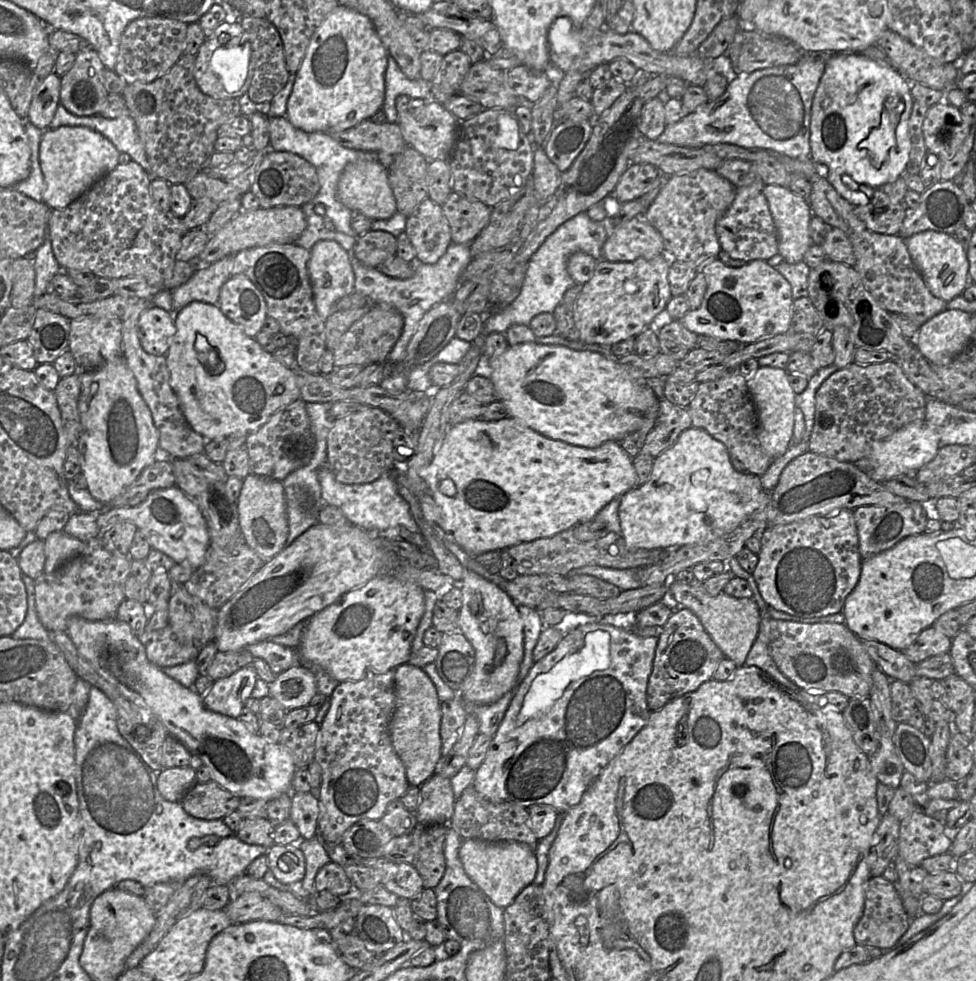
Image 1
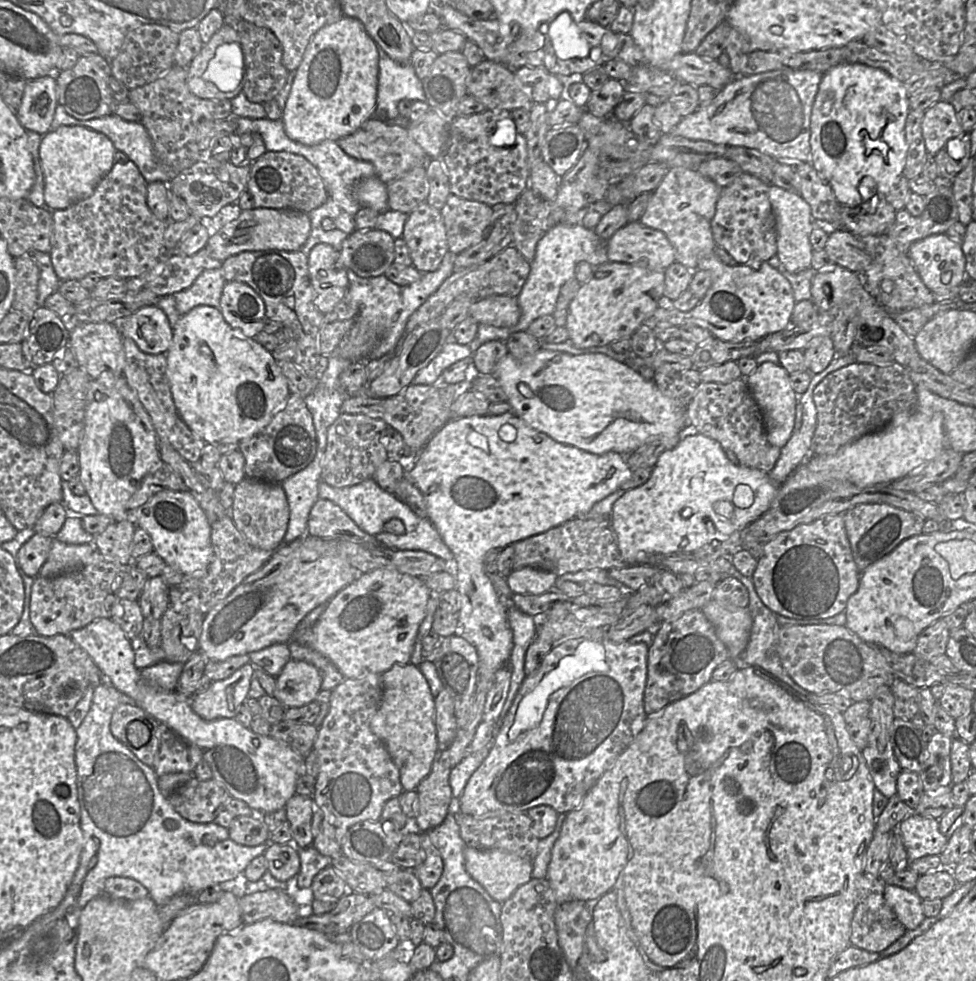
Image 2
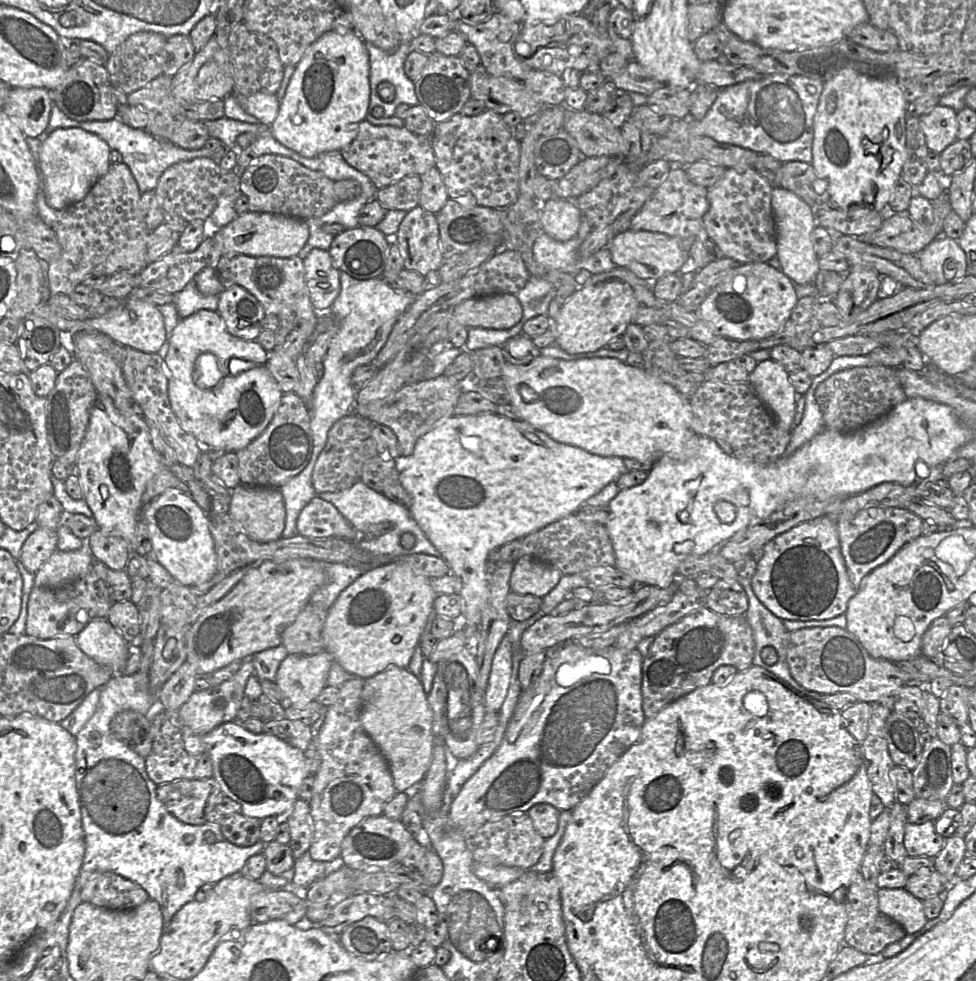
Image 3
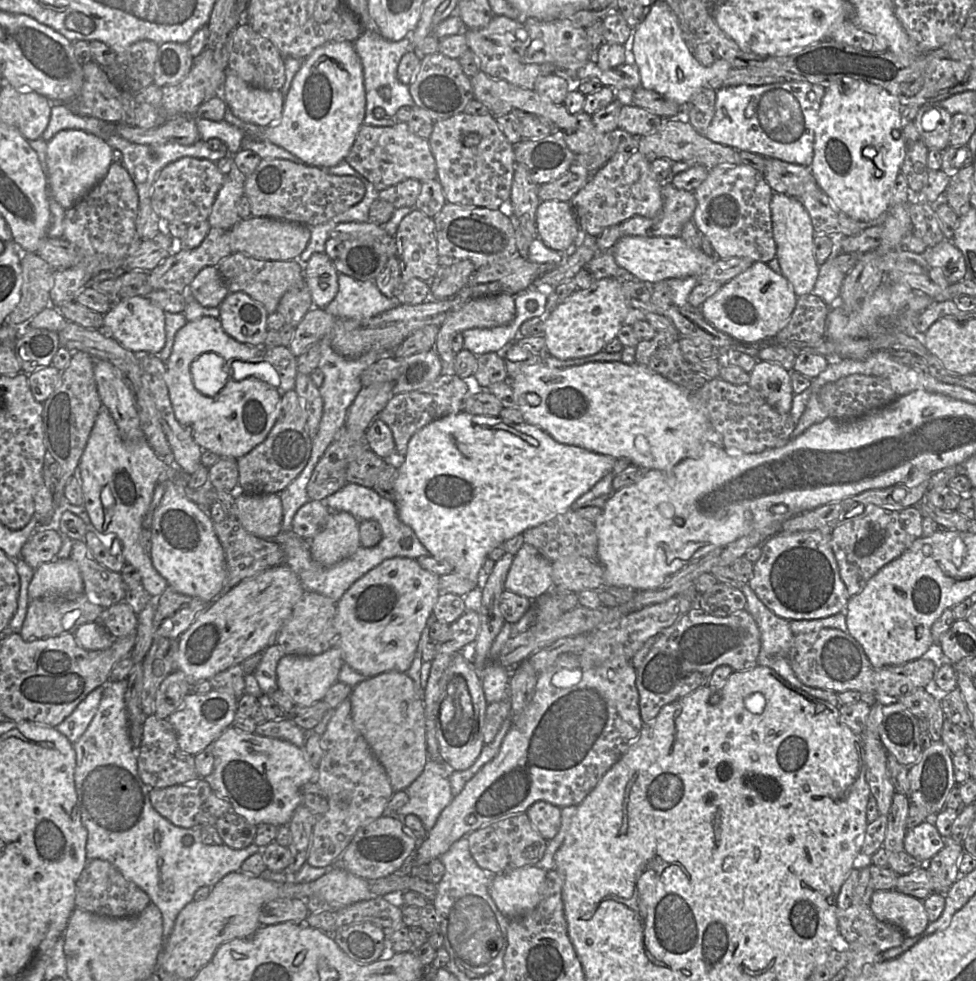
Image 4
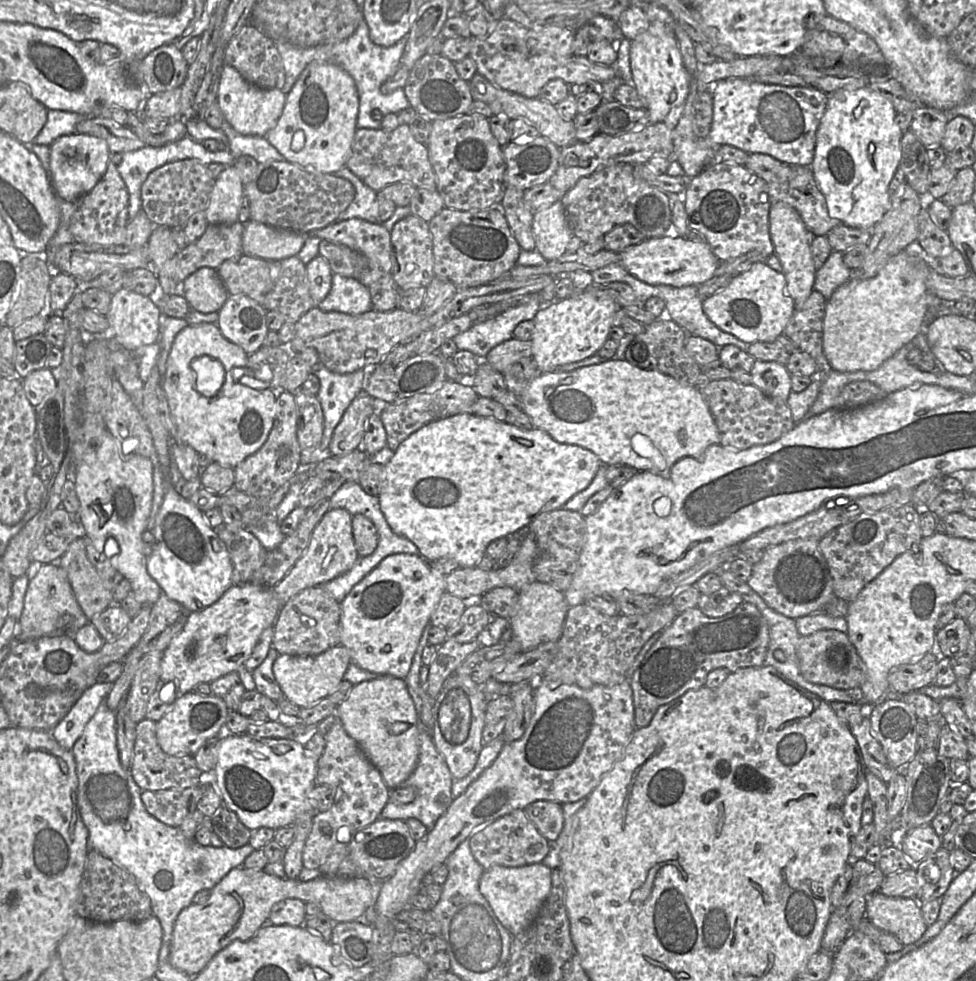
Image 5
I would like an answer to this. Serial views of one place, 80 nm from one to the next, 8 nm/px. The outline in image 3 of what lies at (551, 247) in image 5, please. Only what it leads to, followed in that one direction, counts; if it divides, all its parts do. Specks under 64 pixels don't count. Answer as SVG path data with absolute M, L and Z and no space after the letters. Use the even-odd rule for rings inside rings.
M549 199L541 203L540 219L543 232L565 242L577 236L581 212L574 200Z

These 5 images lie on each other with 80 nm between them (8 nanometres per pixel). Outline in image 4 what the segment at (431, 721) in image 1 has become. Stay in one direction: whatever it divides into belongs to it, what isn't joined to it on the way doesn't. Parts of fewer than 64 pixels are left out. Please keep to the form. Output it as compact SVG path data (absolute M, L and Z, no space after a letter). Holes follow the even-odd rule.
M384 672L355 685L349 700L354 726L384 766L393 791L405 790L422 773L429 759L426 743L426 709L423 699L415 691L413 680L404 672Z

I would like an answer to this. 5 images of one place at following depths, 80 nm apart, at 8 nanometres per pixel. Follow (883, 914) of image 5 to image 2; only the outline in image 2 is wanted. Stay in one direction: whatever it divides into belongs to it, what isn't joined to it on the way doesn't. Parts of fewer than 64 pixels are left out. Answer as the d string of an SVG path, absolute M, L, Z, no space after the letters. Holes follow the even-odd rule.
M886 884L884 898L906 931L916 929L925 919L922 908L923 899L914 890Z

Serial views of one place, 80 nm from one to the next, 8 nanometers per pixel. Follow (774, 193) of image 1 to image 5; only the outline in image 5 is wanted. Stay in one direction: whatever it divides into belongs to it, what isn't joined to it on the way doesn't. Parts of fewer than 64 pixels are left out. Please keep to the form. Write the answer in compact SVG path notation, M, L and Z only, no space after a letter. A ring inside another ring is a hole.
M782 201L773 202L770 207L769 231L774 254L783 268L788 293L794 301L795 309L801 309L814 289L817 270L812 258L811 244L815 235L807 229L796 209Z

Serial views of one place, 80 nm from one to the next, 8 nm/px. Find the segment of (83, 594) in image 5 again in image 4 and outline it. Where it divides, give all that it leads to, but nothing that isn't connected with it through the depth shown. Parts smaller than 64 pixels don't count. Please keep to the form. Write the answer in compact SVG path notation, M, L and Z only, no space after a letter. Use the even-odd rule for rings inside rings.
M84 540L73 541L69 558L77 564L84 583L84 594L92 604L108 608L124 601L129 589L121 574L99 564Z

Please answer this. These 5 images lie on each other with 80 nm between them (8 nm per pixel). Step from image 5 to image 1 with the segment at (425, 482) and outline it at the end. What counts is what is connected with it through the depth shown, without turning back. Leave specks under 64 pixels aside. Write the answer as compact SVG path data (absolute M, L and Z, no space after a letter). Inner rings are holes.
M512 416L494 422L479 418L451 426L431 463L421 470L421 477L441 508L442 528L473 557L574 528L593 519L612 500L640 486L633 458L618 441L607 441L593 449L572 446L541 436ZM464 568L461 581L455 583L458 583L462 592L458 631L475 651L474 669L462 692L462 700L466 705L492 704L516 685L524 656L524 623L518 604L505 591L477 573ZM483 623L489 626L489 633L486 635L481 631Z

